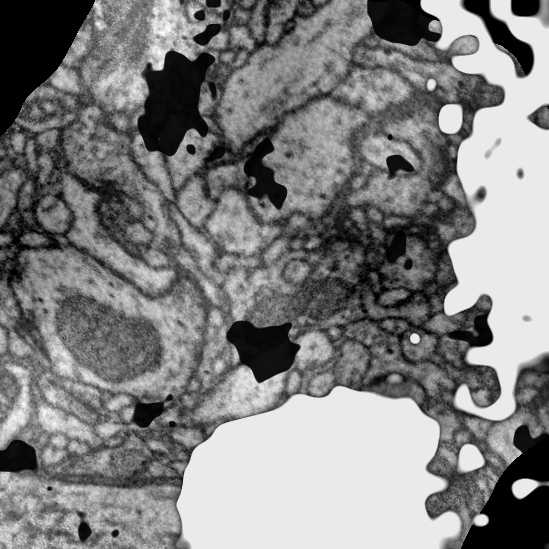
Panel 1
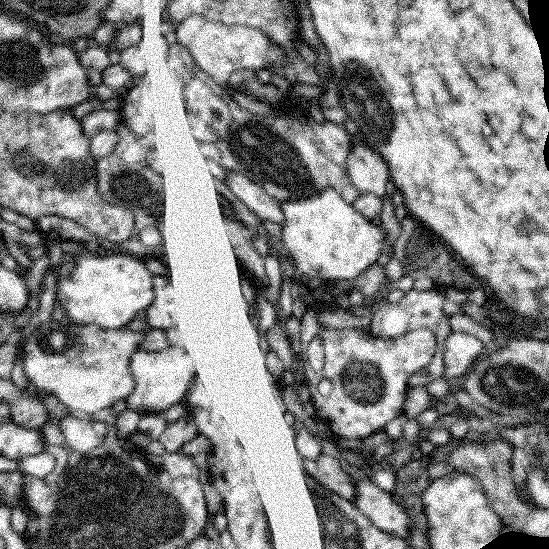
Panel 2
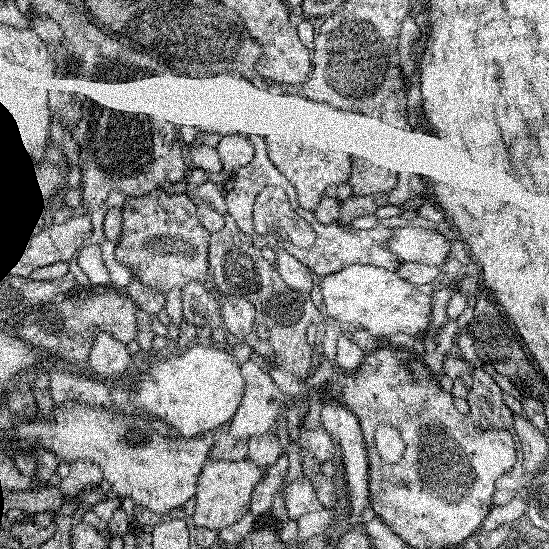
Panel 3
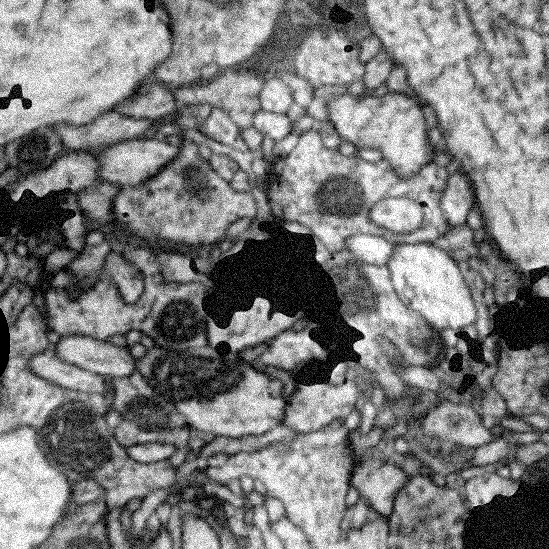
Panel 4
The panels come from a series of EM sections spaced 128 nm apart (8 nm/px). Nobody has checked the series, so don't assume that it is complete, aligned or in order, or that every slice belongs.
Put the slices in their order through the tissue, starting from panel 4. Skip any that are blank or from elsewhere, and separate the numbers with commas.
4, 2, 3, 1

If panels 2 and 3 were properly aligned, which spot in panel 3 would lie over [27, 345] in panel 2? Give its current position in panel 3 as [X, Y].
[121, 442]

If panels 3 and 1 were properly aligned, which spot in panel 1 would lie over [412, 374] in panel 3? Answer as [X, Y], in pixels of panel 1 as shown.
[148, 379]

